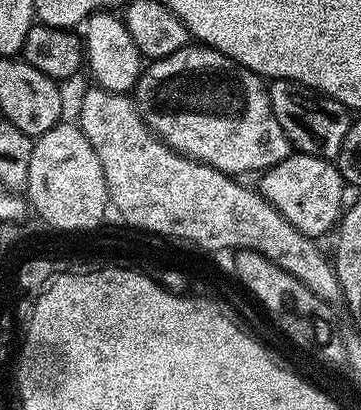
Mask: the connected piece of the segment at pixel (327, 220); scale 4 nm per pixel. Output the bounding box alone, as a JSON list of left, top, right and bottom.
[258,152,345,239]

